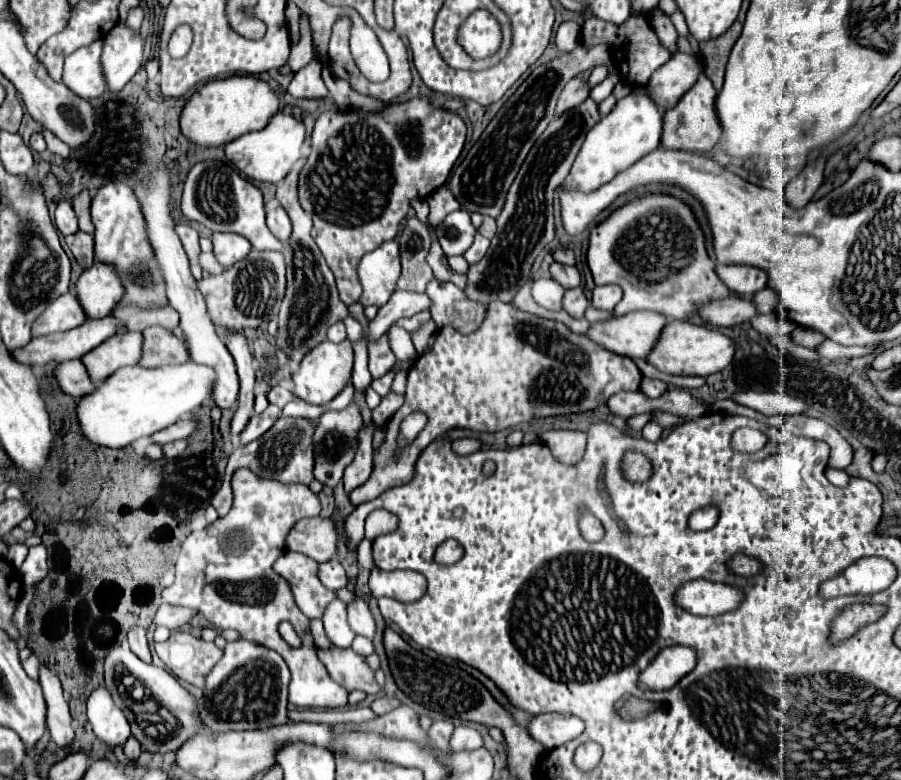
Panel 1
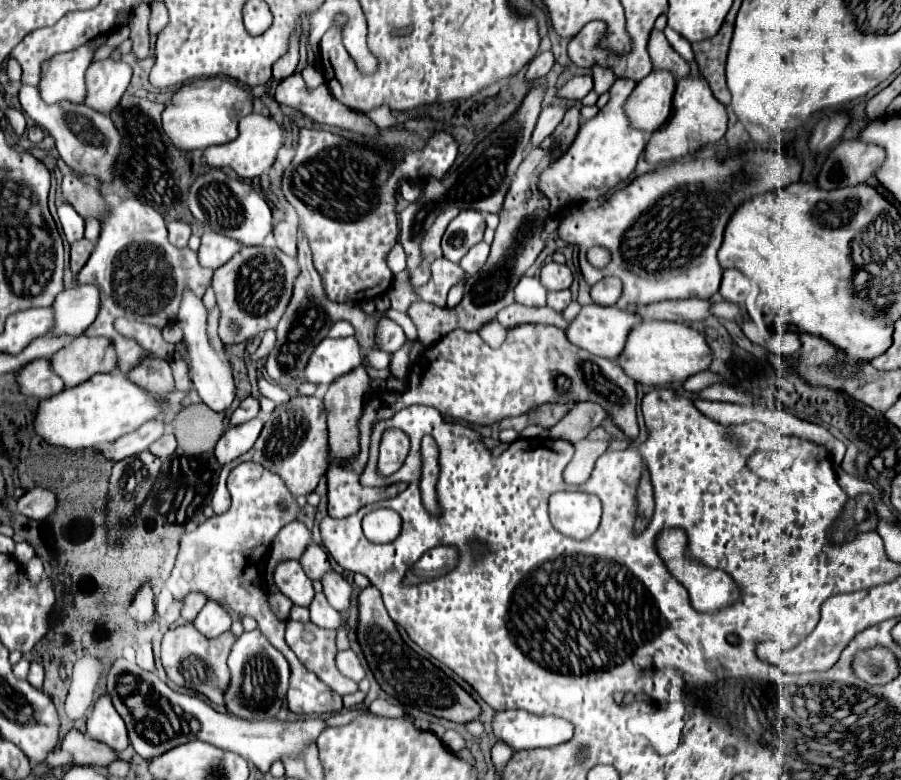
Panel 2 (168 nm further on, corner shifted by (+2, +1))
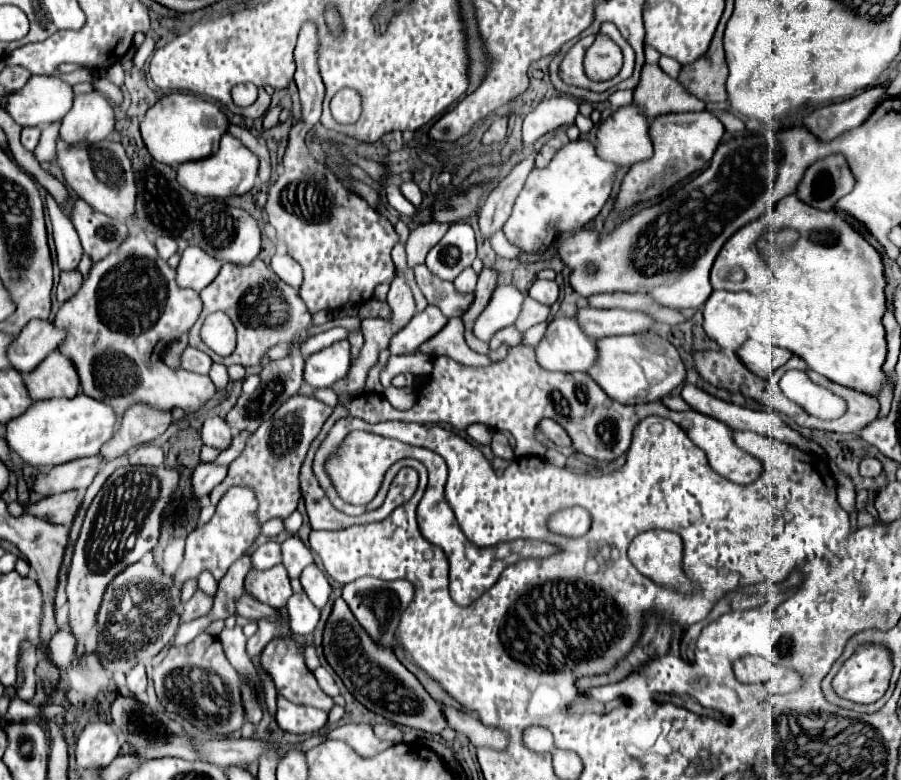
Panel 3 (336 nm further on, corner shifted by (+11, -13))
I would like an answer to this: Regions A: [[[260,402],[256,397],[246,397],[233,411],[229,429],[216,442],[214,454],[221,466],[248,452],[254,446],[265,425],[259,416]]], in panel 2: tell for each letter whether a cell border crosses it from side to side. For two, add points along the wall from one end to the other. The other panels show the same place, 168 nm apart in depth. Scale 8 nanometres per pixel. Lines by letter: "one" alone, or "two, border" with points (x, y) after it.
A: two, border (258, 416), (256, 415), (240, 424), (230, 425)

